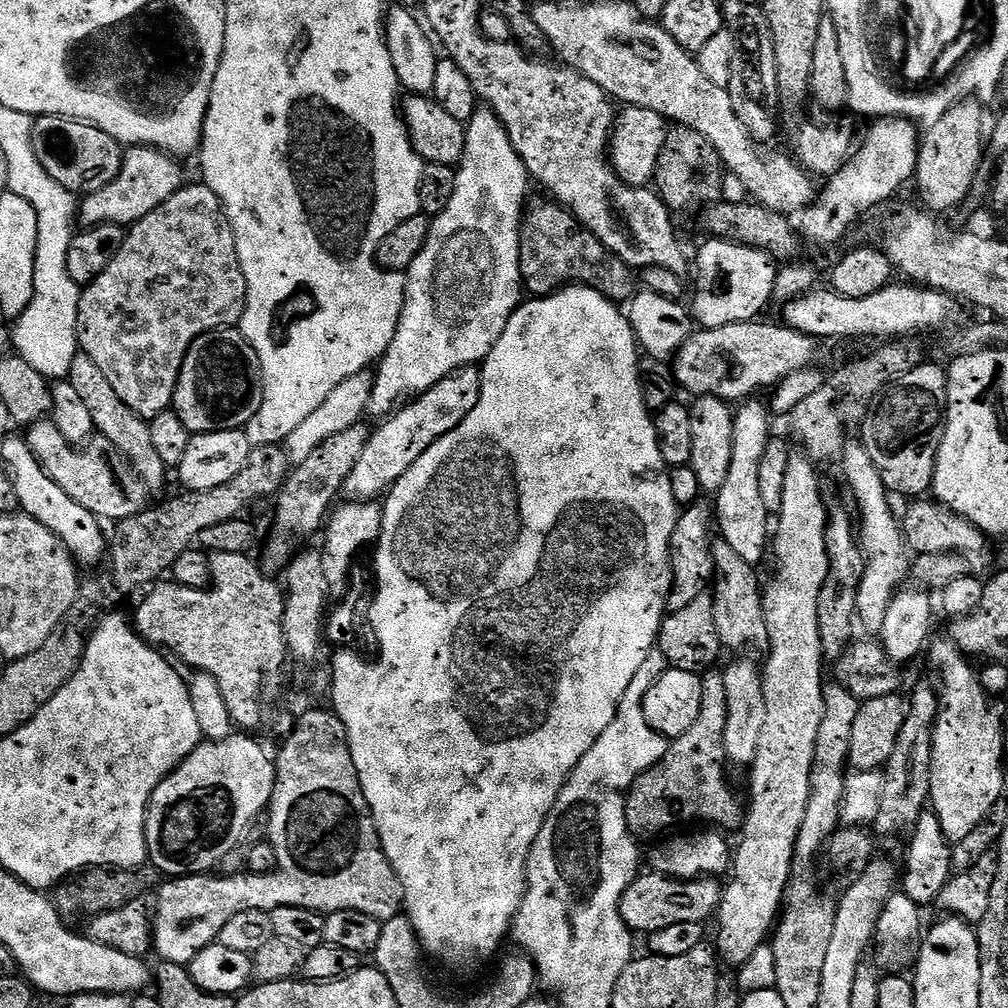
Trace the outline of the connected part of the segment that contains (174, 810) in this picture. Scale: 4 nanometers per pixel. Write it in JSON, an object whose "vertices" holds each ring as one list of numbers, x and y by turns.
{"vertices":[[233,734,225,740,204,740,153,790,144,833,148,859,157,872,168,878,211,873,226,854,241,847,246,828,265,815,272,802,276,766,273,757,268,757,267,750,248,736,251,735]]}

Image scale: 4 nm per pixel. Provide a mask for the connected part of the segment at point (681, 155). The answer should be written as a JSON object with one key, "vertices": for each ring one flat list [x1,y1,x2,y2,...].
{"vertices":[[684,124,669,127,654,177,655,191,668,209,679,214,717,203,724,195,725,175,726,169,720,156,714,146,698,134,698,130,687,128]]}

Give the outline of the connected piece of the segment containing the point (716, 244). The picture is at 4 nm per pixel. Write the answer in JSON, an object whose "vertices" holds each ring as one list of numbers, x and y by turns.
{"vertices":[[723,238,705,239,705,244,694,252,694,276,696,272,696,297,690,303,693,321,701,329,730,326,731,324,747,324,755,321,756,316,767,304,773,303,772,291,778,271,777,261,773,260,761,248,751,248,745,244,735,244,733,240]]}

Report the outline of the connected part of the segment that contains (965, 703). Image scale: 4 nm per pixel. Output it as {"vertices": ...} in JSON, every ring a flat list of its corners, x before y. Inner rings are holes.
{"vertices":[[951,638,933,639,926,657,934,667,940,668,940,712,932,727,932,761,930,762,930,808,936,811,935,823,939,832,954,845,967,838,982,822,991,807,1005,795,1004,792,1004,716,1000,708,992,704,993,697,985,693,977,669,972,669,969,657,961,652]]}

